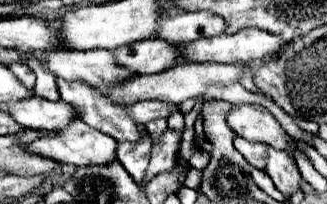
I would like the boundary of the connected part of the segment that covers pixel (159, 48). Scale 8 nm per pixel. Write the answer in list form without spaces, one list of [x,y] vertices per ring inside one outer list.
[[[139,40],[113,50],[115,62],[133,74],[155,74],[177,62],[177,48],[163,40]]]

